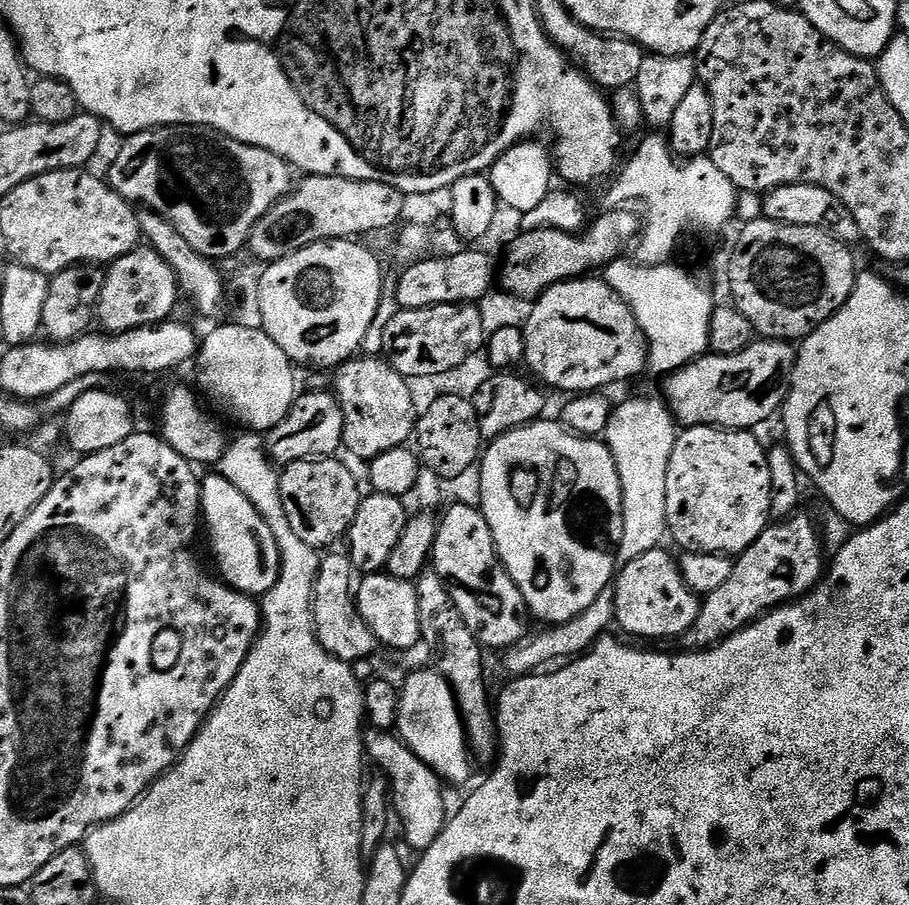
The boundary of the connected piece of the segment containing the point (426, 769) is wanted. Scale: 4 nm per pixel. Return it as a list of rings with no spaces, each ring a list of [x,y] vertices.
[[[369,727],[364,733],[364,750],[369,761],[372,760],[377,764],[379,771],[388,779],[388,787],[392,798],[392,807],[394,809],[395,819],[400,820],[400,824],[404,827],[404,840],[412,848],[417,848],[417,853],[423,854],[427,852],[430,845],[435,842],[442,834],[444,825],[450,819],[450,808],[448,812],[448,804],[444,801],[445,785],[441,782],[436,772],[430,770],[430,766],[426,766],[426,762],[422,762],[422,758],[418,758],[418,754],[414,754],[414,750],[410,750],[404,745],[403,740],[395,731],[383,732],[374,727]]]

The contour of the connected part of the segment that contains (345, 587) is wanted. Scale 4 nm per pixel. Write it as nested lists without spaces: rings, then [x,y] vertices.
[[[329,551],[320,561],[320,573],[316,585],[312,587],[312,626],[316,630],[316,637],[321,646],[334,658],[347,664],[356,660],[367,660],[375,657],[378,641],[370,626],[363,621],[357,608],[357,601],[353,596],[354,569],[352,559],[347,551]]]

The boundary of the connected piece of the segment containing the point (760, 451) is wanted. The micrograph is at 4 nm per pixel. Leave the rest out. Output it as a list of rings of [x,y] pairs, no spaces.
[[[711,424],[684,428],[674,442],[674,454],[670,454],[670,466],[666,470],[666,522],[668,523],[668,536],[676,539],[680,550],[690,552],[713,552],[716,556],[731,556],[733,558],[746,551],[758,537],[768,529],[773,519],[770,510],[770,466],[765,445],[760,445],[757,433],[752,430],[737,430],[734,428],[713,428]]]

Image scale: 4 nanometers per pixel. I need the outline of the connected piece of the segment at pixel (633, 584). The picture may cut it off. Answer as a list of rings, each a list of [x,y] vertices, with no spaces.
[[[661,546],[646,550],[634,562],[623,565],[614,580],[614,592],[611,607],[614,620],[624,632],[632,636],[641,636],[644,640],[668,640],[671,636],[682,638],[694,626],[700,613],[701,597],[690,591],[680,573],[677,557]]]

